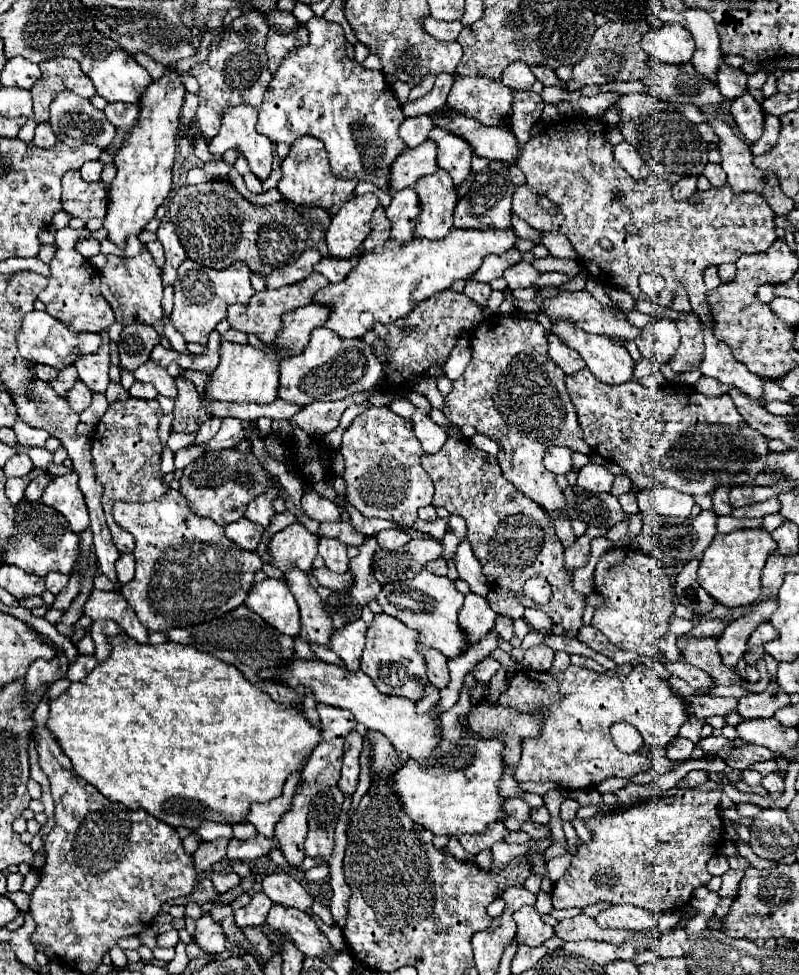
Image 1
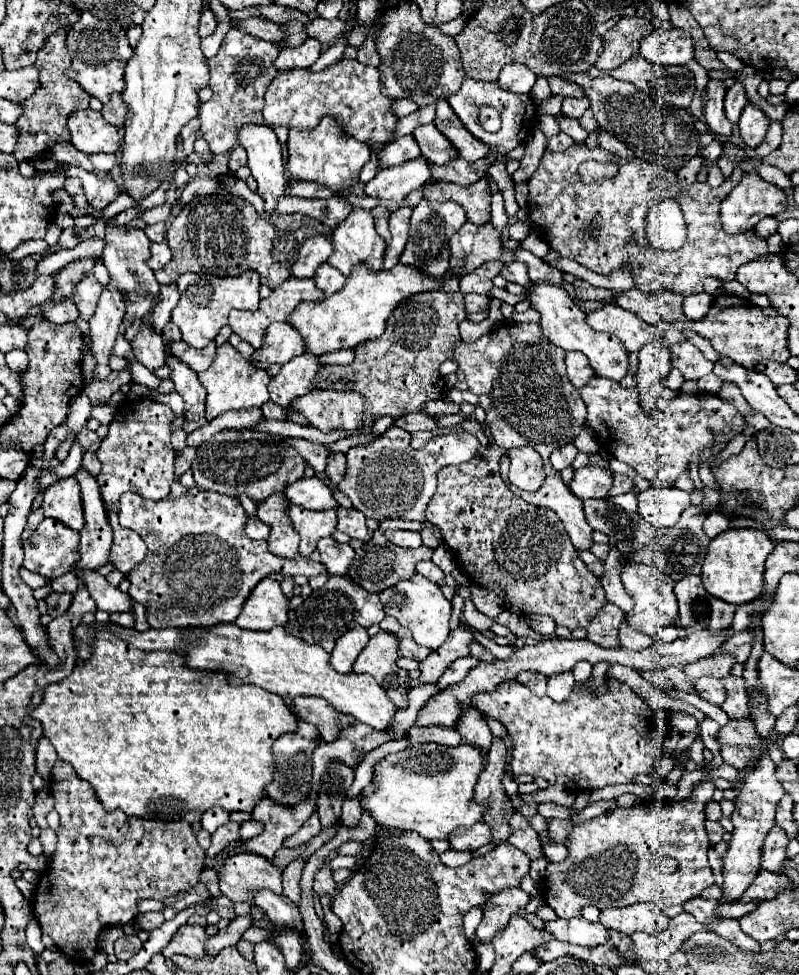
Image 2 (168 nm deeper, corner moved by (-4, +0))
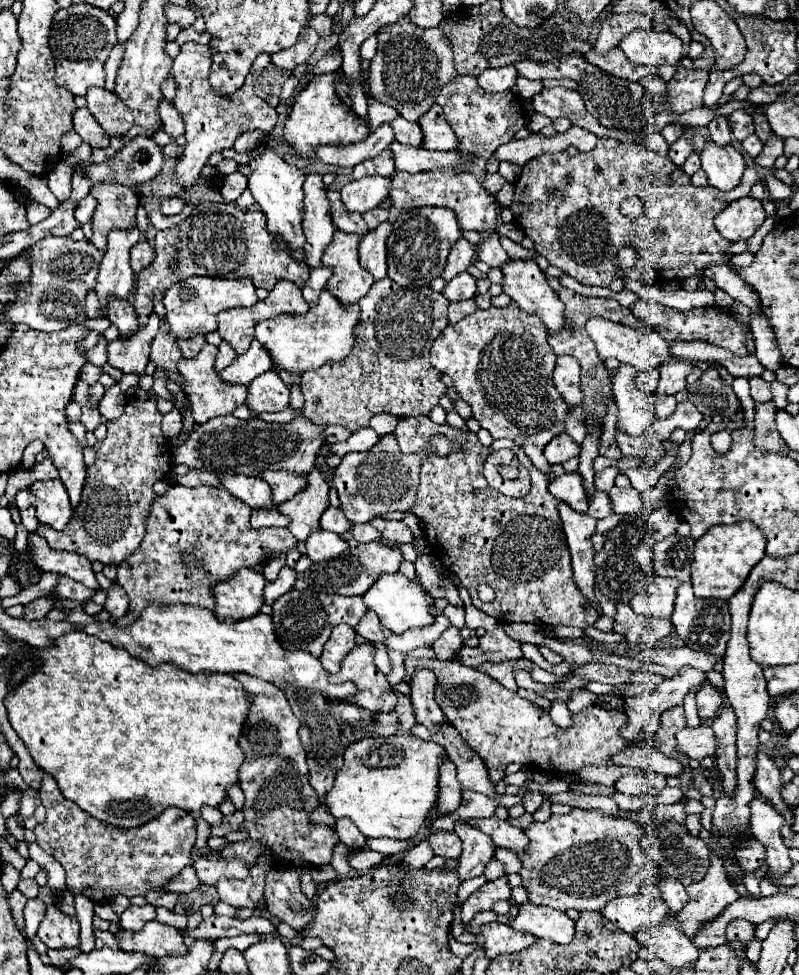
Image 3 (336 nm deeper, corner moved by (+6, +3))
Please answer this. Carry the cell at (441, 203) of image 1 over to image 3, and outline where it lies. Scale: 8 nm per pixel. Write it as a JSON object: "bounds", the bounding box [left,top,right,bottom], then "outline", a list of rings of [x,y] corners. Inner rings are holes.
{"bounds":[386,207,462,287],"outline":[[[418,207],[402,213],[394,221],[394,231],[392,235],[388,235],[388,241],[386,241],[388,277],[402,287],[430,285],[444,271],[448,253],[460,237],[462,237],[460,225],[456,221],[456,215],[452,215],[450,209]]]}

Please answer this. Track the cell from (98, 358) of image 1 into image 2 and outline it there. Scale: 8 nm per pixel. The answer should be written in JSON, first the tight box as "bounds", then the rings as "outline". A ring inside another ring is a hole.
{"bounds":[90,288,124,380],"outline":[[[104,288],[98,308],[90,320],[90,336],[92,336],[92,356],[96,360],[94,378],[104,380],[112,370],[108,366],[108,358],[112,354],[114,340],[118,336],[118,328],[124,318],[124,300],[122,292]]]}

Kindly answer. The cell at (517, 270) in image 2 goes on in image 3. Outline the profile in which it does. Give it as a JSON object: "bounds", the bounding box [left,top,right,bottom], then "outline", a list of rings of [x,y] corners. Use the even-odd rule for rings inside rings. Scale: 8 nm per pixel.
{"bounds":[476,231,510,267],"outline":[[[494,231],[494,233],[486,233],[484,241],[478,245],[476,257],[478,257],[480,261],[484,261],[486,265],[490,265],[490,267],[500,267],[502,263],[506,263],[506,261],[510,259],[508,253],[502,249],[500,237],[498,237],[496,231]]]}

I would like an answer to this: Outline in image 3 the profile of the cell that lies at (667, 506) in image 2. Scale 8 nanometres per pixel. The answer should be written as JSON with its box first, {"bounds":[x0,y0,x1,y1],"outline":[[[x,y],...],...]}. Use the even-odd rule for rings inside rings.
{"bounds":[606,487,644,515],"outline":[[[612,487],[608,493],[606,493],[612,501],[612,509],[614,513],[618,515],[626,515],[626,513],[636,513],[644,507],[642,503],[642,493],[628,487],[628,489],[620,489],[620,487]]]}

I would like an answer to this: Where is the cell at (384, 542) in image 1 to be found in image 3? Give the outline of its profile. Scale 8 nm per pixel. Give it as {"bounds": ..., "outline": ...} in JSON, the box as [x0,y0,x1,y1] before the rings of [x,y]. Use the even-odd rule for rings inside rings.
{"bounds":[370,517,414,543],"outline":[[[374,517],[370,523],[382,533],[384,539],[398,541],[398,543],[412,543],[412,539],[414,539],[410,529],[402,521],[390,521],[384,517]]]}

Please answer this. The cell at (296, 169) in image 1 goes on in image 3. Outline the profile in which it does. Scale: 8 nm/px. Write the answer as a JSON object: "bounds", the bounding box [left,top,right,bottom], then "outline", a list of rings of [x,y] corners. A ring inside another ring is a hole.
{"bounds":[284,73,368,161],"outline":[[[326,73],[316,75],[312,81],[296,95],[294,105],[290,109],[290,115],[286,119],[284,137],[290,147],[294,147],[302,157],[316,161],[314,153],[322,145],[350,145],[358,143],[368,137],[368,125],[366,121],[354,113],[350,105],[346,105],[340,95],[336,93],[336,83],[340,79],[340,73]]]}

